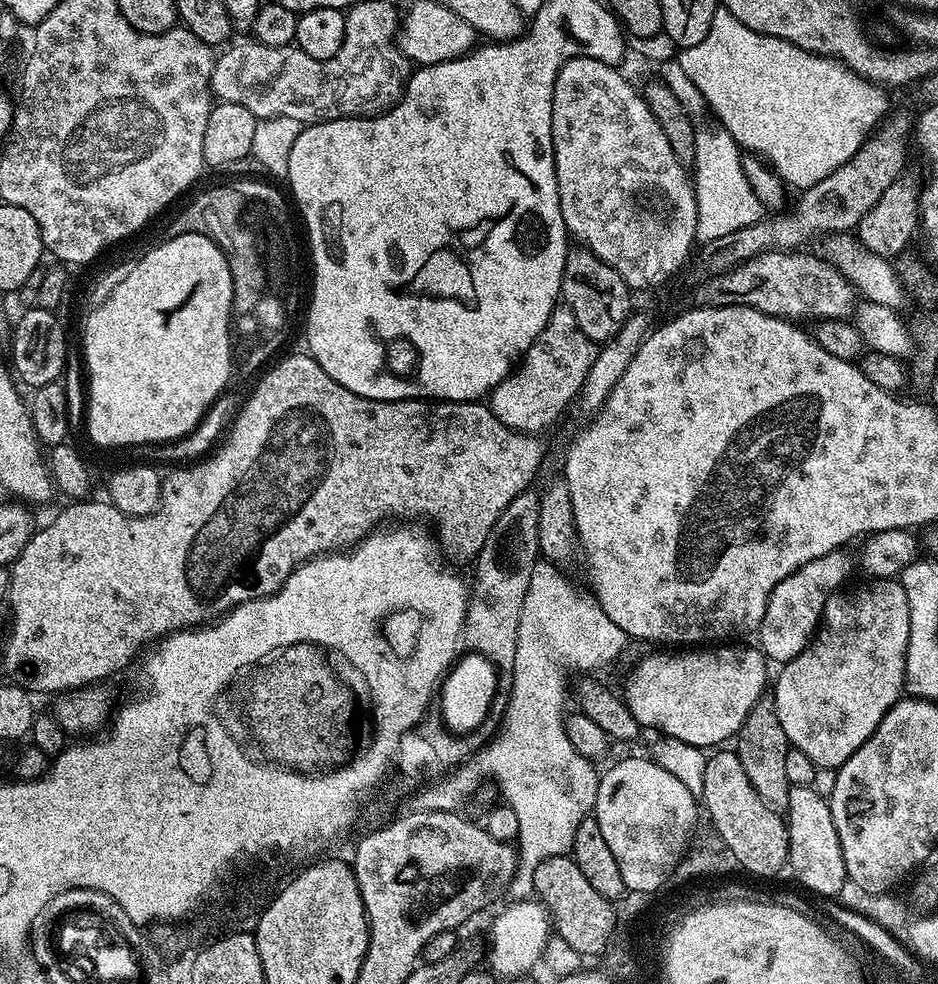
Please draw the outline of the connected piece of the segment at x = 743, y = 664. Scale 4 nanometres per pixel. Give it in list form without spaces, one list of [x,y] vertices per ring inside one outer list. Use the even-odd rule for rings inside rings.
[[[700,646],[695,650],[656,650],[652,655],[644,657],[638,664],[631,669],[632,677],[628,680],[628,696],[626,695],[626,703],[633,712],[634,718],[645,729],[657,728],[660,734],[670,739],[678,739],[680,742],[689,744],[692,747],[701,748],[703,750],[712,750],[720,744],[723,740],[731,741],[736,733],[740,731],[742,722],[746,722],[746,714],[750,714],[750,710],[758,701],[760,697],[765,695],[767,686],[770,684],[770,676],[768,680],[769,661],[766,659],[759,647],[752,646],[752,648],[724,648],[728,646]]]

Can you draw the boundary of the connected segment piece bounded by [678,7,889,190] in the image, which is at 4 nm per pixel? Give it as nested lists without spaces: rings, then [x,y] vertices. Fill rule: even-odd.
[[[717,7],[706,38],[698,46],[683,49],[678,59],[702,92],[711,113],[721,120],[722,128],[736,139],[741,149],[763,158],[776,169],[785,185],[796,190],[812,188],[826,174],[852,159],[889,111],[885,89],[864,80],[841,60],[807,52],[782,38],[758,34],[722,7]]]

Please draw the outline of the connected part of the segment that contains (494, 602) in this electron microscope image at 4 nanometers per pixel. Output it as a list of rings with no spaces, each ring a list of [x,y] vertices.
[[[529,490],[518,494],[518,498],[514,498],[514,502],[510,502],[510,506],[506,506],[506,510],[502,510],[502,514],[498,518],[498,522],[494,522],[494,526],[490,530],[490,534],[486,538],[486,542],[482,546],[482,550],[476,555],[474,567],[476,567],[476,581],[471,581],[470,595],[468,598],[468,609],[466,610],[466,618],[464,619],[464,631],[462,633],[463,643],[468,643],[468,648],[473,653],[480,653],[485,656],[492,664],[500,670],[511,670],[514,666],[515,642],[518,637],[519,616],[522,614],[523,600],[526,598],[526,586],[530,586],[530,574],[534,570],[537,560],[541,559],[540,555],[540,539],[538,538],[538,506],[540,505],[540,492]]]

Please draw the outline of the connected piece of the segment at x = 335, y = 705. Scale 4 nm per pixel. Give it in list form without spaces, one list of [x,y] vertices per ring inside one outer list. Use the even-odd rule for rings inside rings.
[[[307,642],[289,643],[252,684],[252,709],[248,712],[252,719],[252,732],[256,735],[257,742],[273,756],[273,761],[292,770],[320,770],[323,769],[320,768],[323,764],[339,766],[350,756],[348,747],[352,740],[340,735],[347,730],[348,723],[352,720],[352,692],[336,677],[327,658],[329,659],[317,645]]]

